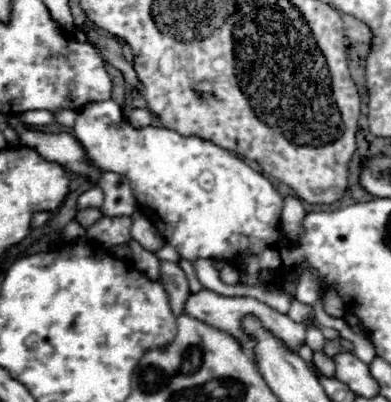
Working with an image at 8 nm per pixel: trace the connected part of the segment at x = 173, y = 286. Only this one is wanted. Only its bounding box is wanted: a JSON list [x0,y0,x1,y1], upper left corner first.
[159,262,189,316]

